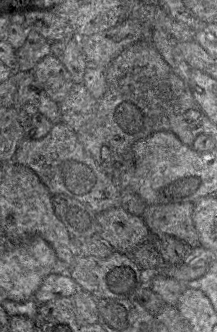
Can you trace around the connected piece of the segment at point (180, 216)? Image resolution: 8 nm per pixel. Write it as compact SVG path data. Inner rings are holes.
M192 202L147 205L142 218L152 237L173 236L193 248L200 245L193 221L194 207Z

